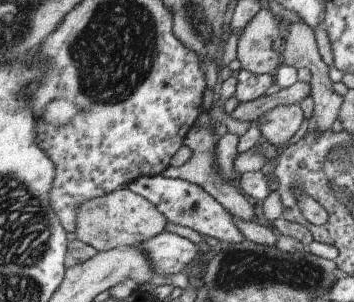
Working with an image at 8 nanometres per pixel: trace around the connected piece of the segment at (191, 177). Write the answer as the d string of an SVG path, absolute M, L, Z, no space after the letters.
M212 123L207 126L194 127L192 125L185 134L183 145L191 150L190 158L181 167L168 167L162 175L173 179L182 179L197 186L201 186L223 209L226 209L231 216L250 222L254 218L254 202L249 200L238 188L236 183L223 179L217 171L213 150L217 142Z

